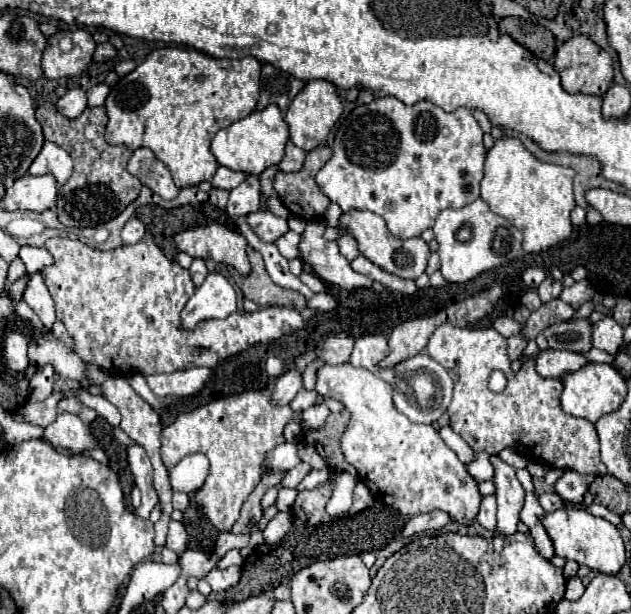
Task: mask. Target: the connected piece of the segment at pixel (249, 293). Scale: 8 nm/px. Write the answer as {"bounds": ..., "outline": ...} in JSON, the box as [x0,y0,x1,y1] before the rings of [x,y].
{"bounds":[229,249,307,311],"outline":[[[249,249],[247,253],[249,253],[249,263],[251,263],[251,273],[247,277],[243,277],[237,271],[229,271],[235,285],[243,291],[245,299],[251,299],[253,303],[257,303],[261,307],[283,305],[283,307],[291,307],[297,311],[307,307],[307,299],[301,293],[281,289],[281,287],[273,285],[273,281],[269,281],[269,273],[265,273],[261,255],[255,249]]]}

